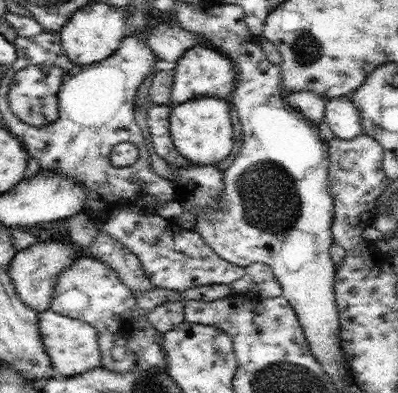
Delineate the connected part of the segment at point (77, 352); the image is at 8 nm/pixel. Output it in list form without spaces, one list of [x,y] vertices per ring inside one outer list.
[[[51,308],[39,312],[39,331],[56,374],[74,376],[101,366],[101,354],[97,341],[97,329],[91,324],[61,315]]]

